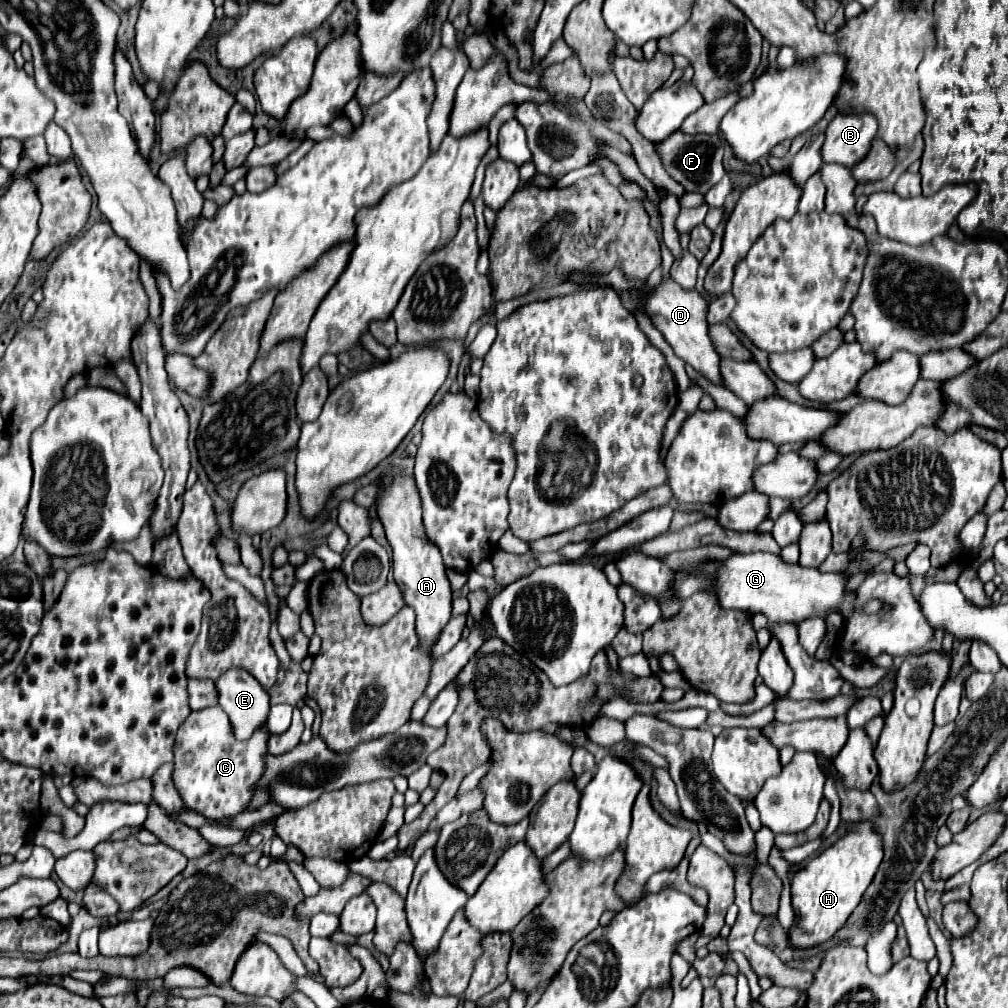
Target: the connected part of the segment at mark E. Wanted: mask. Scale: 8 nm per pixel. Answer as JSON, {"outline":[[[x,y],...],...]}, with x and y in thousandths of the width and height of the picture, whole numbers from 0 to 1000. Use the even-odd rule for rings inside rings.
{"outline":[[[239,662],[225,664],[223,670],[219,670],[213,676],[213,682],[215,682],[215,691],[217,691],[217,701],[227,709],[233,731],[237,735],[247,733],[251,729],[251,725],[265,715],[265,709],[267,709],[267,689],[265,689],[265,686],[255,678],[255,674],[251,674],[251,670],[247,670]]]}

